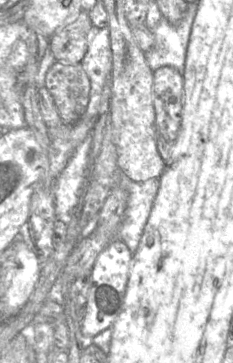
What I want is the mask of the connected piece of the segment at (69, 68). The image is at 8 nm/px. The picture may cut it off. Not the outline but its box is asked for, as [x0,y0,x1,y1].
[45,61,90,124]

